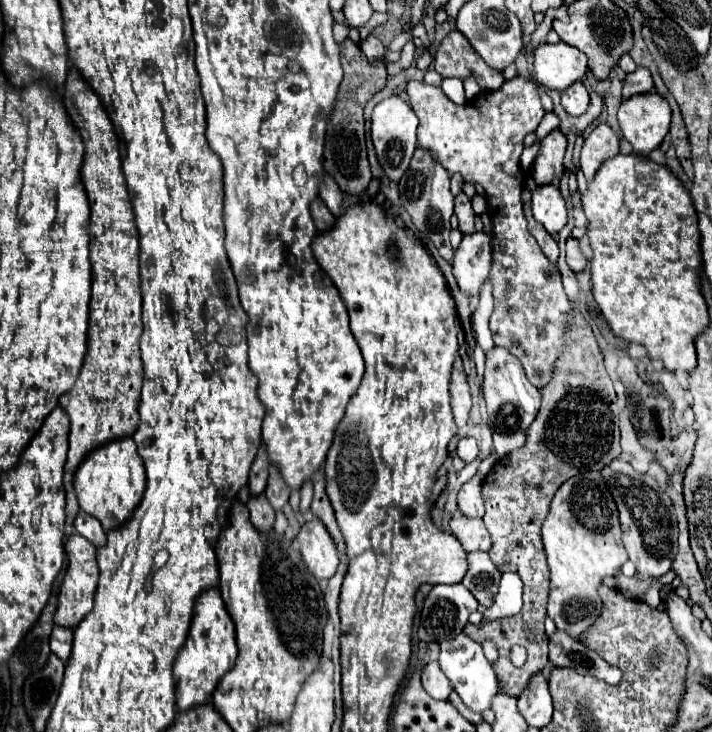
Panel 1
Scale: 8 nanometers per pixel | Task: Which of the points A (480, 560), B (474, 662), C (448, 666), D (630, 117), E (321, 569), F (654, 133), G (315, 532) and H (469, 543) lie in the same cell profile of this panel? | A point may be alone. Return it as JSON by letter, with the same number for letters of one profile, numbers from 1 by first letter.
{"A":1,"B":2,"C":2,"D":3,"E":4,"F":3,"G":4,"H":5}

